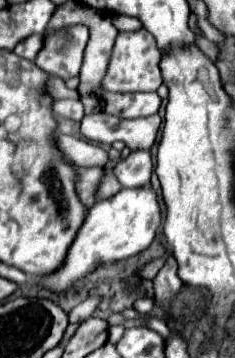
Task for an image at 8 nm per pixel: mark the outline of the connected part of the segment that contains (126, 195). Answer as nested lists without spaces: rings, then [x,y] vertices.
[[[151,186],[145,188],[123,188],[115,196],[99,200],[85,216],[81,228],[77,230],[75,240],[71,242],[67,256],[57,268],[57,272],[51,272],[43,278],[39,278],[39,284],[55,294],[71,290],[77,280],[85,278],[93,270],[97,270],[103,264],[117,262],[123,258],[129,258],[133,254],[143,252],[149,248],[149,244],[155,240],[157,232],[161,228],[161,212],[159,212],[159,202],[157,194],[151,190]]]

